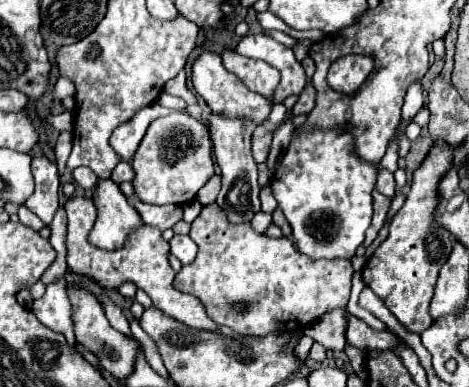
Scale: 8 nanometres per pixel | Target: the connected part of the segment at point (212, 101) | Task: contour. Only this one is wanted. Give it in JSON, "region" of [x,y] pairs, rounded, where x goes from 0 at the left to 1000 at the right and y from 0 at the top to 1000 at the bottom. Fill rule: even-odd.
{"region":[[[431,132],[414,152],[414,163],[409,163],[409,220],[414,220],[418,240],[443,266],[443,276],[452,287],[478,292],[486,302],[529,302],[546,323],[554,323],[571,307],[571,292],[576,292],[580,271],[563,251],[529,235],[529,225],[520,225],[520,214],[503,194],[482,183],[482,173],[473,168],[473,152],[469,152],[465,137]]]}

